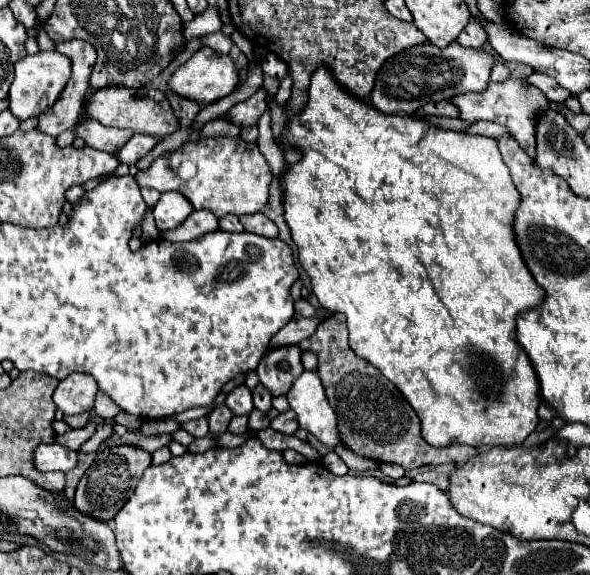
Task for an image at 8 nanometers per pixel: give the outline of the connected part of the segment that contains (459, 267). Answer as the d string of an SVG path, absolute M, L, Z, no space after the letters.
M319 67L319 71L315 71L311 77L309 101L303 115L287 123L283 149L289 147L299 147L303 151L303 159L295 165L287 165L279 177L285 195L285 219L297 245L299 261L311 277L313 293L317 295L319 305L329 313L347 315L349 347L355 351L355 355L375 365L403 393L421 419L423 439L433 447L447 447L453 443L471 447L511 447L523 443L539 423L537 409L541 395L535 369L515 337L515 317L523 309L535 307L543 299L543 289L535 283L533 275L523 263L511 235L511 211L519 207L519 193L511 183L509 169L499 155L495 139L467 135L463 131L443 131L423 123L423 119L417 117L385 115L361 99L351 99L335 83L335 79L331 79L331 75Z

